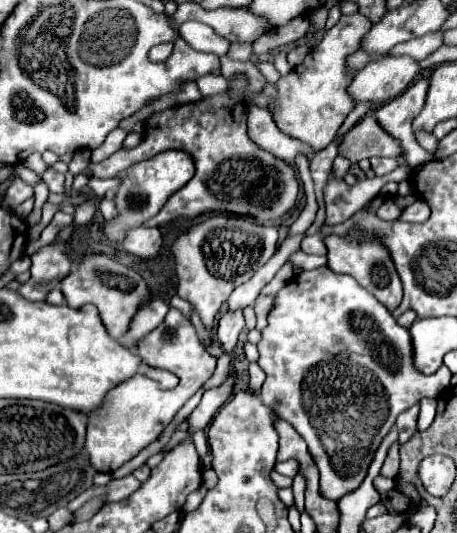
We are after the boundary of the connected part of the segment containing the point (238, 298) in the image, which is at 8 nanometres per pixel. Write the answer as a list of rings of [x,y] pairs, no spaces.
[[[301,235],[291,237],[291,239],[287,237],[287,239],[283,241],[283,245],[279,247],[279,251],[277,251],[247,283],[243,283],[241,287],[237,287],[237,289],[231,293],[231,297],[229,297],[229,301],[227,301],[229,311],[237,311],[237,309],[243,309],[243,307],[247,307],[247,305],[253,305],[255,299],[257,299],[257,295],[261,293],[261,289],[273,279],[273,275],[281,269],[281,265],[289,259],[289,255],[299,249],[301,239],[303,239]]]

